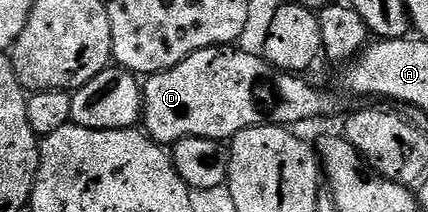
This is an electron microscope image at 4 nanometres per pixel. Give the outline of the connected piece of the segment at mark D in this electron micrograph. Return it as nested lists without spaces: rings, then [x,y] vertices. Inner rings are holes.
[[[234,44],[204,48],[164,72],[149,75],[142,86],[145,133],[159,144],[173,144],[181,138],[230,140],[249,126],[294,128],[297,122],[330,118],[345,108],[345,93],[313,86],[306,76],[277,70],[265,57],[238,48]]]

